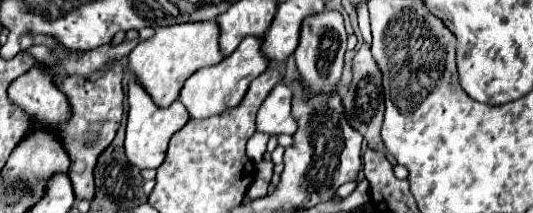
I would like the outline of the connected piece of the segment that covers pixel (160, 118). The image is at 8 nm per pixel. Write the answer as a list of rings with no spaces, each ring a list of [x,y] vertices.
[[[137,77],[129,79],[127,99],[129,99],[129,119],[127,119],[125,155],[127,155],[129,163],[139,169],[157,169],[163,163],[163,155],[167,151],[169,139],[173,137],[173,133],[177,133],[189,121],[187,109],[179,101],[171,103],[167,109],[157,107]]]

